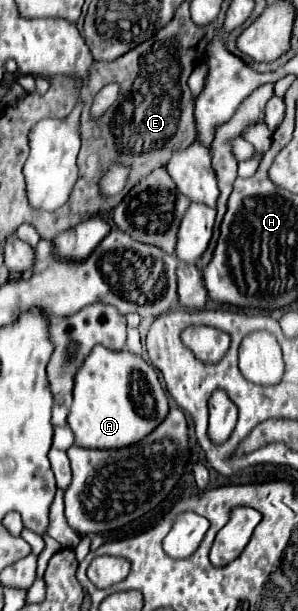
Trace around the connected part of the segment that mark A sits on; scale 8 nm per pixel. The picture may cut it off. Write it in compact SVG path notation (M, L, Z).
M98 345L76 375L74 403L68 423L78 447L122 449L126 445L136 445L150 435L162 419L166 419L168 411L168 397L152 365L148 365L140 355L128 351L114 353Z

